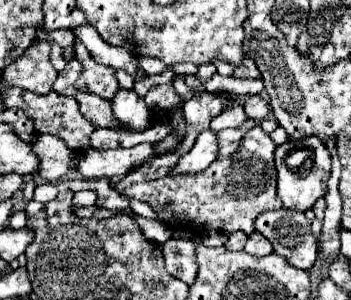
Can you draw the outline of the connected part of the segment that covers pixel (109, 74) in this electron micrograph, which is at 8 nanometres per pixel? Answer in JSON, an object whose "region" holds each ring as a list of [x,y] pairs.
{"region":[[[75,40],[75,50],[77,50],[77,60],[83,66],[83,72],[79,76],[79,80],[75,82],[75,88],[81,92],[91,92],[97,94],[105,100],[113,100],[115,92],[119,90],[119,82],[115,76],[115,70],[109,66],[101,66],[97,64],[91,54],[87,52],[87,48]]]}

